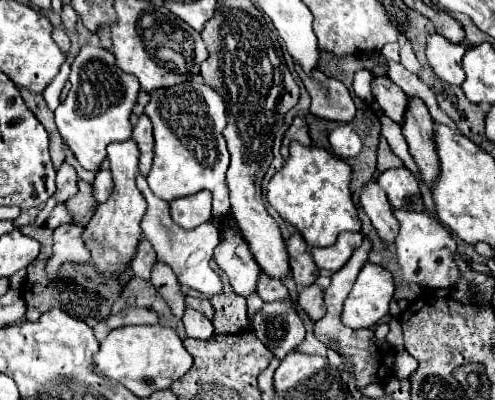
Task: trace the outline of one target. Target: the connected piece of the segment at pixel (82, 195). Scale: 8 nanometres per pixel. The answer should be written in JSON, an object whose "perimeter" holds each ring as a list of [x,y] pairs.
{"perimeter":[[[78,178],[78,192],[66,202],[66,210],[72,216],[72,224],[86,226],[96,208],[98,208],[98,202],[94,200],[94,186]]]}

